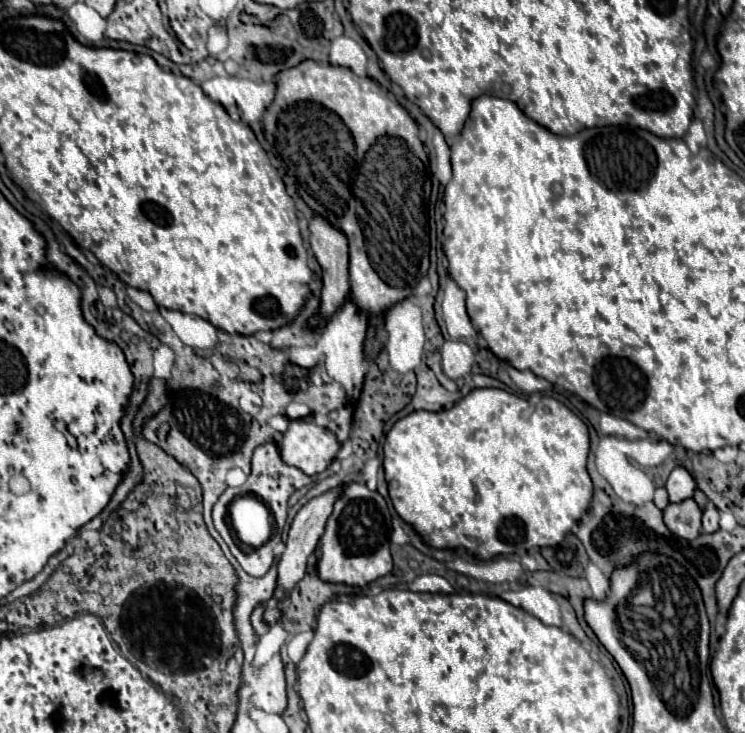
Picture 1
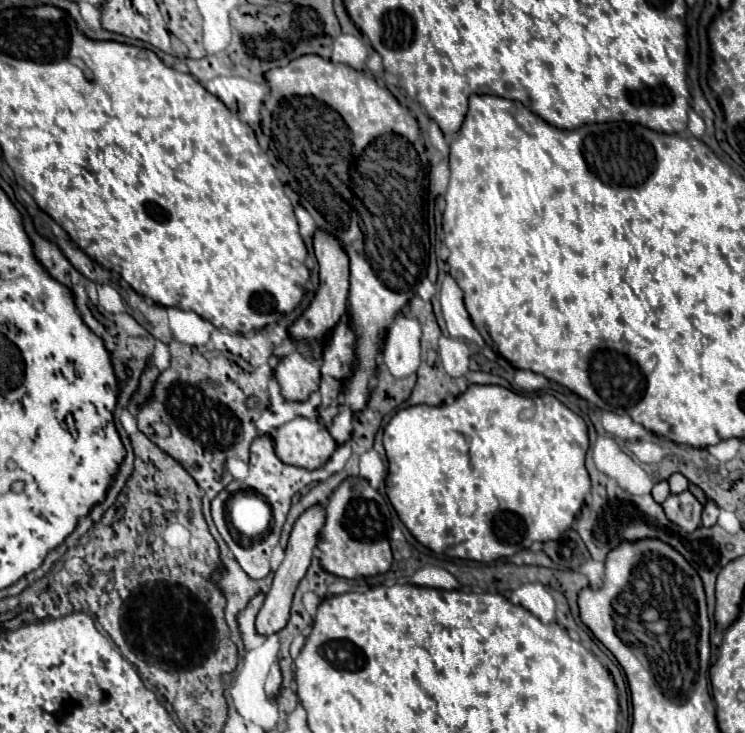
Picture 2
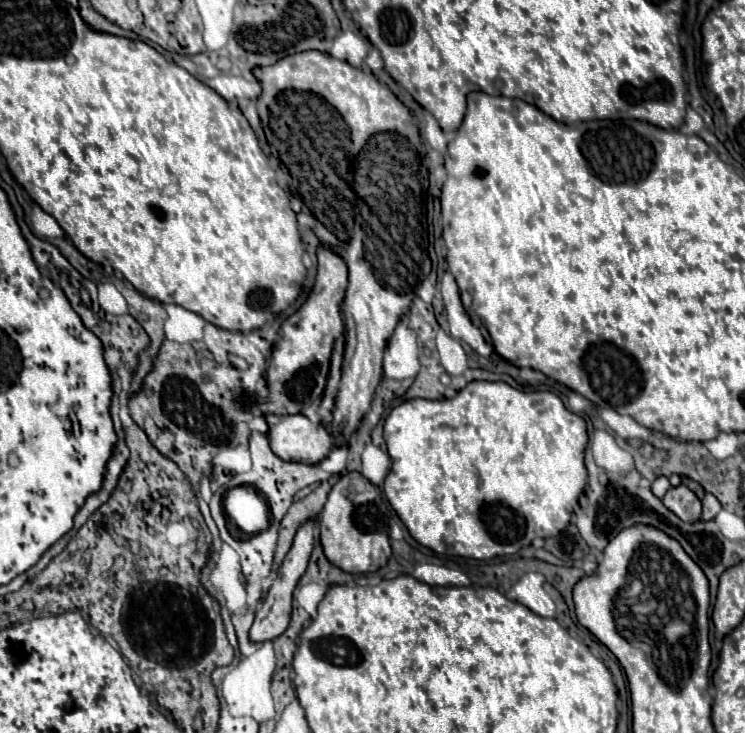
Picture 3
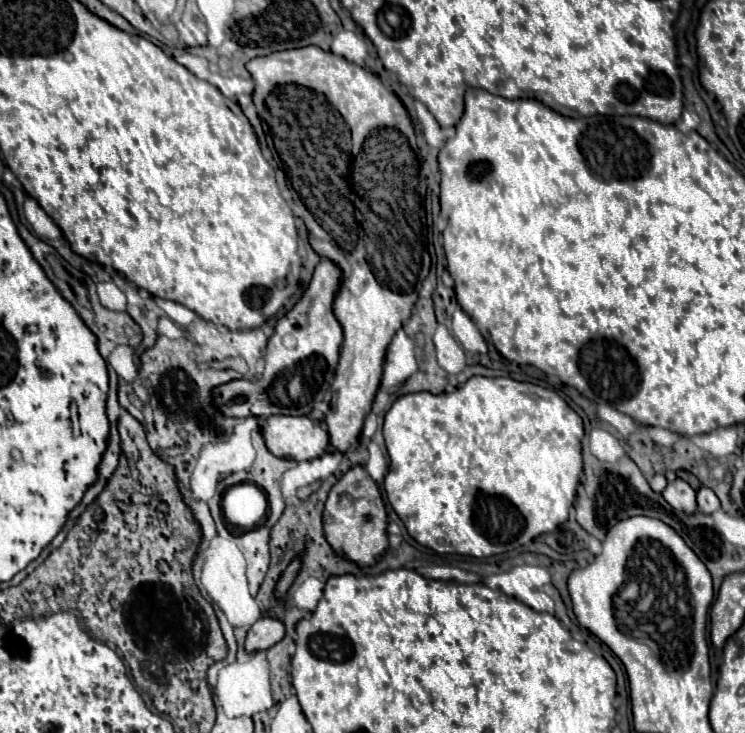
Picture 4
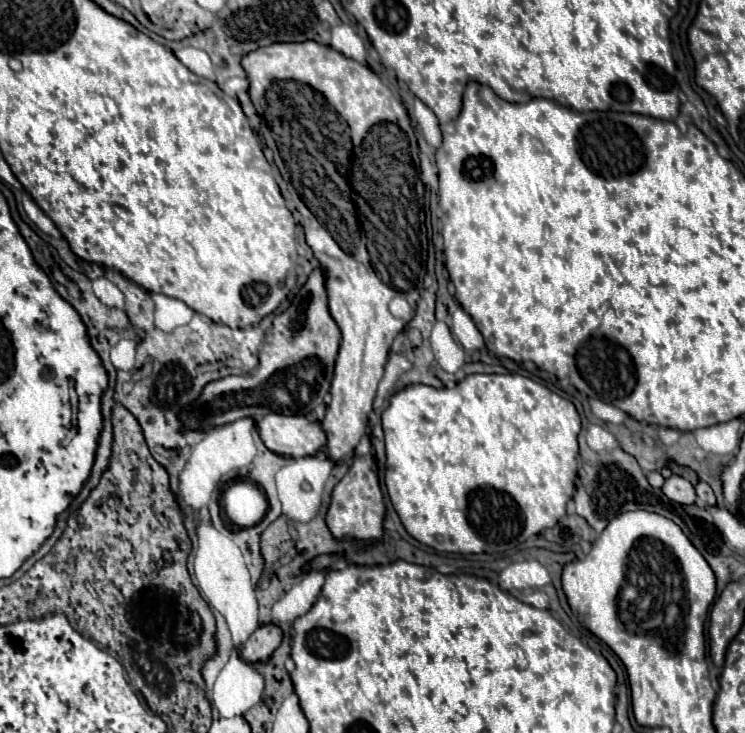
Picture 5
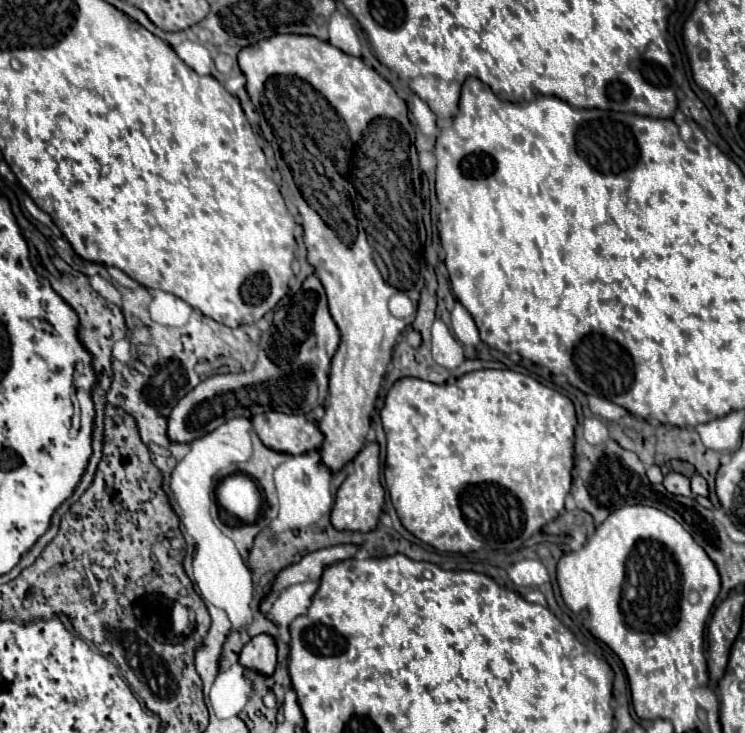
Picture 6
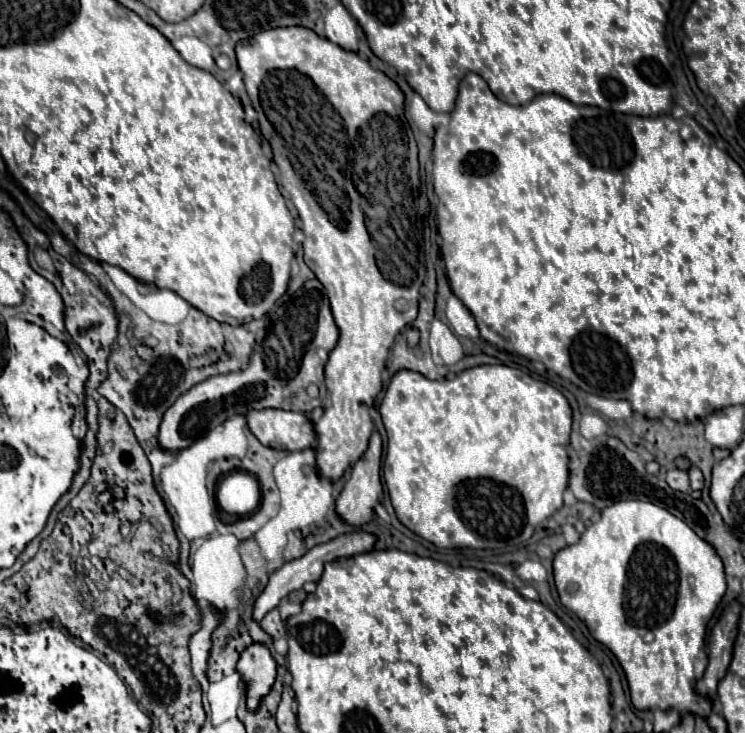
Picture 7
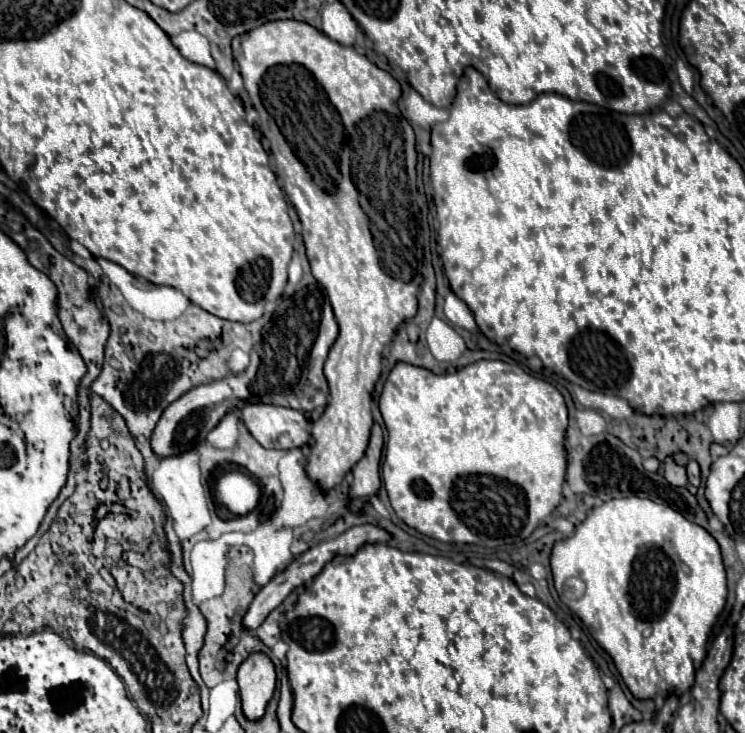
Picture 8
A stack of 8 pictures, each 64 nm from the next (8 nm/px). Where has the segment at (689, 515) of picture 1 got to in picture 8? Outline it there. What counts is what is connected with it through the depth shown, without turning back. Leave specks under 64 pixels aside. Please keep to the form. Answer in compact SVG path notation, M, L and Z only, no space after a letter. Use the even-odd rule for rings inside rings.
M666 458L664 462L664 476L672 486L680 486L686 488L688 486L688 476L686 476L686 468L678 466L672 458Z

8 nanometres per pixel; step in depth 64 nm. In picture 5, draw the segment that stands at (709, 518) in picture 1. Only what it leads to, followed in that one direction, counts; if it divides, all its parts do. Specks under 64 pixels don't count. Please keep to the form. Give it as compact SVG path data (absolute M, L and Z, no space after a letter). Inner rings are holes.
M706 482L696 484L696 496L698 496L698 506L716 506L714 492Z

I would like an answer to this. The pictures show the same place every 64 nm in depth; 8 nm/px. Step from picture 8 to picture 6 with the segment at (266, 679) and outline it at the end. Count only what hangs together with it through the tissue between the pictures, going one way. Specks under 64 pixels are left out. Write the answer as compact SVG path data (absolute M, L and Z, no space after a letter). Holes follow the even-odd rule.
M270 634L254 636L248 644L244 644L240 652L240 664L270 676L276 668L276 640Z

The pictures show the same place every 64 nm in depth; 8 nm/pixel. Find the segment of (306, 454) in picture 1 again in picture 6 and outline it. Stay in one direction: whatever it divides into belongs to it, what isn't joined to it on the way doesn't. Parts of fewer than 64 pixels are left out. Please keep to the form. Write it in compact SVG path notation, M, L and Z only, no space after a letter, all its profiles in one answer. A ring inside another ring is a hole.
M266 412L254 416L252 426L268 448L292 456L318 450L324 442L324 434L318 430L318 424L308 420L304 414Z

